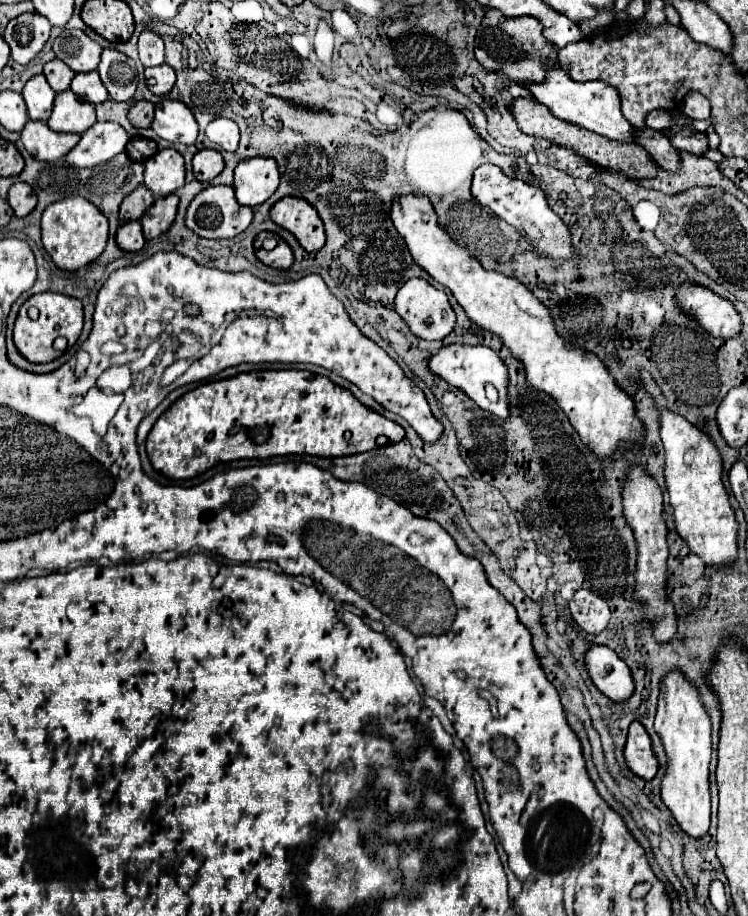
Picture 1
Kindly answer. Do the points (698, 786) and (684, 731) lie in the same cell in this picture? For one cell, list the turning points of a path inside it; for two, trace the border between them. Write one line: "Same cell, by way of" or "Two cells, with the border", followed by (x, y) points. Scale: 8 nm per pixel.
Same cell, by way of (689, 758)

